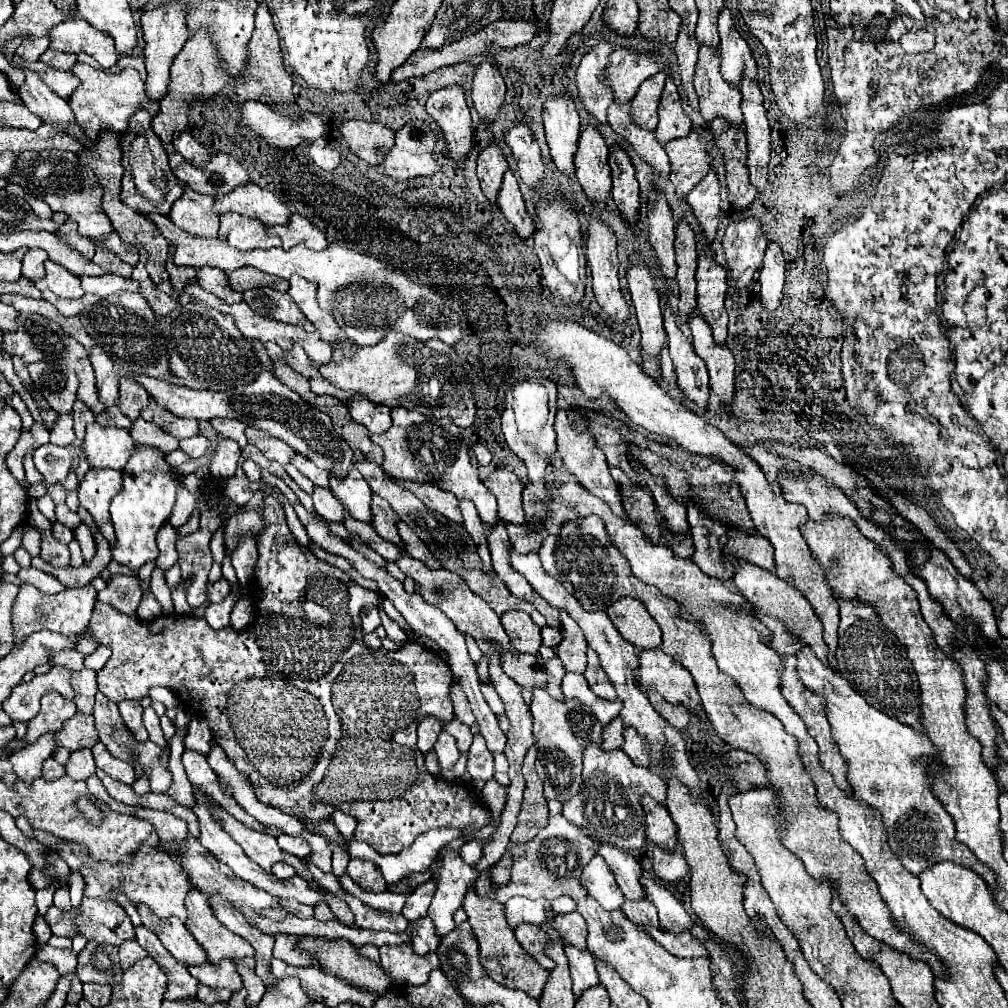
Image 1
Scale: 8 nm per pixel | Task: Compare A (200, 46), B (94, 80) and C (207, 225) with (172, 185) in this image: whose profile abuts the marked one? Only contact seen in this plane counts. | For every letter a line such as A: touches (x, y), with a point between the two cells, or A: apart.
A: touches (158, 137)
B: touches (133, 115)
C: touches (176, 200)

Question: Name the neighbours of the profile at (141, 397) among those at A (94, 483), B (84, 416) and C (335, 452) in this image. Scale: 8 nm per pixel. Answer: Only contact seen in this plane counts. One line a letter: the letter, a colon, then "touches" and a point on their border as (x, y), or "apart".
A: apart
B: apart
C: touches (142, 387)

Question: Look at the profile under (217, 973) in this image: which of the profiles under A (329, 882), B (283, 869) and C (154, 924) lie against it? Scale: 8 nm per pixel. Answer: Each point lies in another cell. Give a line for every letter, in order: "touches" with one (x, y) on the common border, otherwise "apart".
A: apart
B: apart
C: touches (197, 965)

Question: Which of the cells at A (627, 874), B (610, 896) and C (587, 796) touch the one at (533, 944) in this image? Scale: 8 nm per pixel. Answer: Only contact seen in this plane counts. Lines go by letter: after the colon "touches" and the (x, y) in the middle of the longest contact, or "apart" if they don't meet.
A: apart
B: apart
C: apart

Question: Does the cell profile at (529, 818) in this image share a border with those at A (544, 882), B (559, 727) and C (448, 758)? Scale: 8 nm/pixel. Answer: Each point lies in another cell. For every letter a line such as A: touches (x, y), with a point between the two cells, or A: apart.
A: touches (538, 831)
B: touches (538, 774)
C: apart

